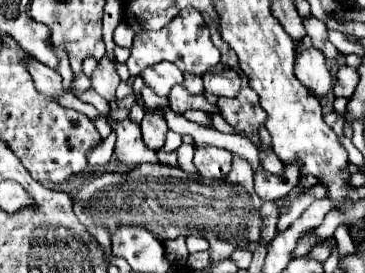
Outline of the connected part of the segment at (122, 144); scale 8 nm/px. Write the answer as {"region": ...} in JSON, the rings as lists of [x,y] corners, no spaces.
{"region":[[[129,119],[113,123],[113,131],[117,133],[117,143],[115,143],[115,155],[119,161],[127,163],[129,169],[137,167],[139,163],[157,163],[157,153],[147,149],[147,145],[141,139],[141,129],[139,125],[131,123]]]}

